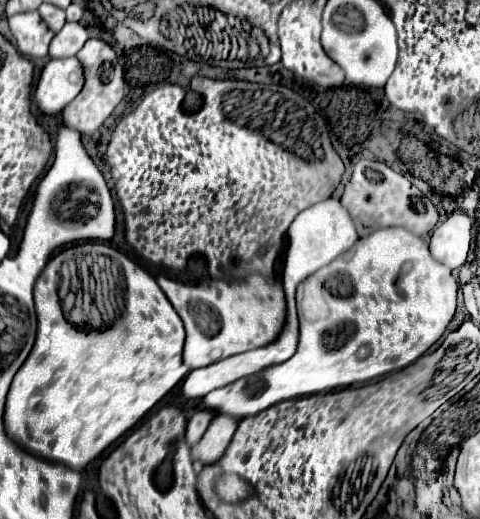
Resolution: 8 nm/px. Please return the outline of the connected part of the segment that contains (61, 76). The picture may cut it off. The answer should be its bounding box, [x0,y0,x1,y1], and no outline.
[33,57,83,117]

